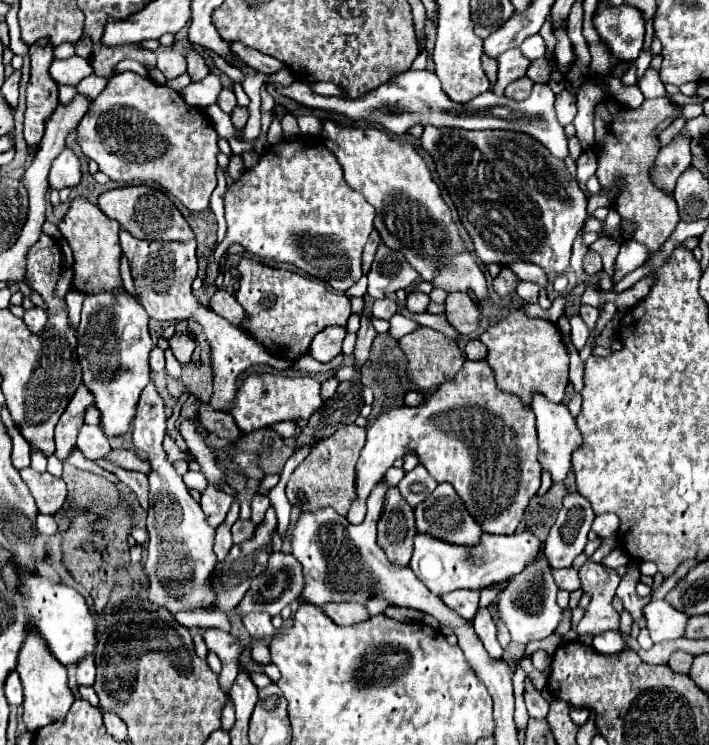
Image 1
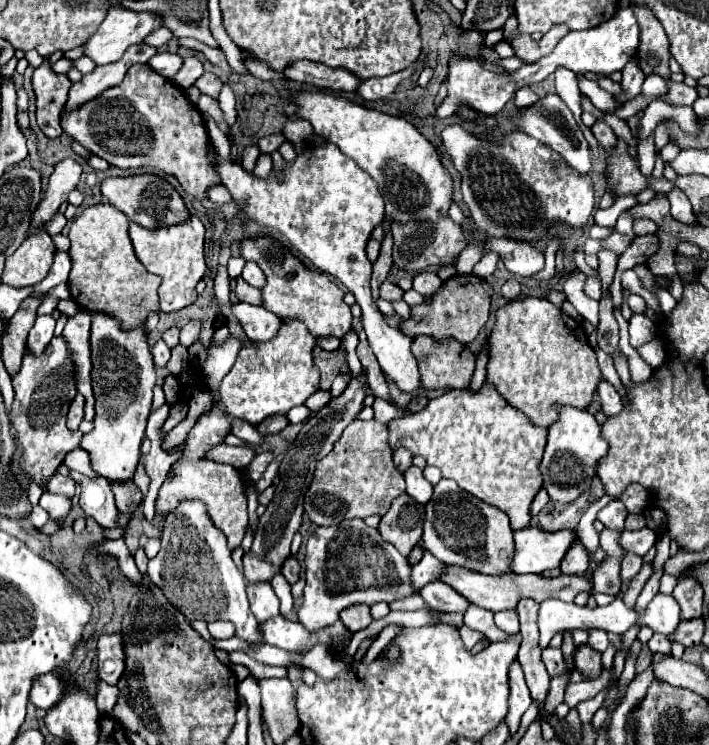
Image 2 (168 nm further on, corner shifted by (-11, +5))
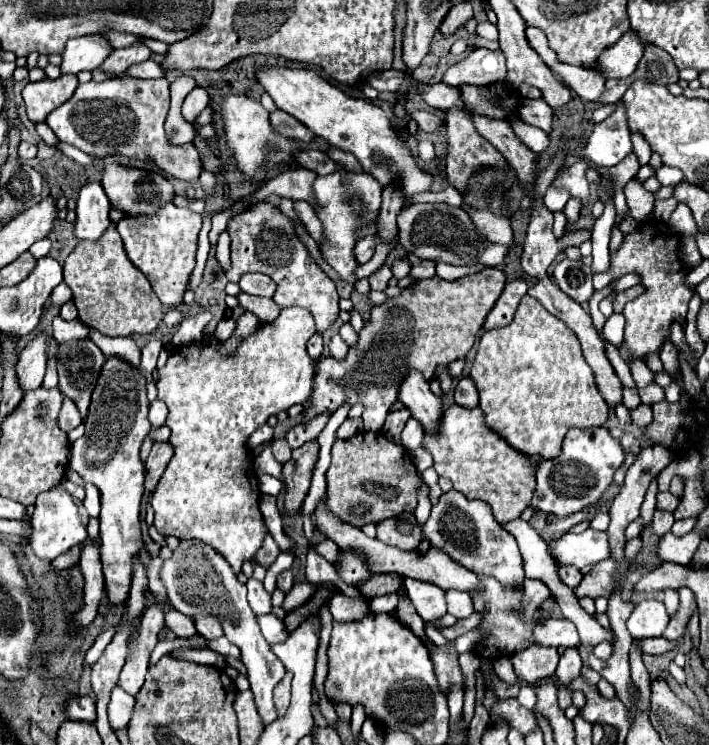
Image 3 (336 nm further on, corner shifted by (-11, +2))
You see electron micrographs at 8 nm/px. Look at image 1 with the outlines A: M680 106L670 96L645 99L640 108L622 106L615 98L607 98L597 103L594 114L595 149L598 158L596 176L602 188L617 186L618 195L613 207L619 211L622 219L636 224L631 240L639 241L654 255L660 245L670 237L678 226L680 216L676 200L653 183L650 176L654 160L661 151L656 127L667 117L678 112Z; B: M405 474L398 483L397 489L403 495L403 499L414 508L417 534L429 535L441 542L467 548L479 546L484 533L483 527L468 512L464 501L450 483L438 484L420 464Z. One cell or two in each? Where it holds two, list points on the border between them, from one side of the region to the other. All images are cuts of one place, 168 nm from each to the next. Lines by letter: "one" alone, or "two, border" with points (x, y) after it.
A: one
B: two, border (438, 484), (427, 496), (415, 508)

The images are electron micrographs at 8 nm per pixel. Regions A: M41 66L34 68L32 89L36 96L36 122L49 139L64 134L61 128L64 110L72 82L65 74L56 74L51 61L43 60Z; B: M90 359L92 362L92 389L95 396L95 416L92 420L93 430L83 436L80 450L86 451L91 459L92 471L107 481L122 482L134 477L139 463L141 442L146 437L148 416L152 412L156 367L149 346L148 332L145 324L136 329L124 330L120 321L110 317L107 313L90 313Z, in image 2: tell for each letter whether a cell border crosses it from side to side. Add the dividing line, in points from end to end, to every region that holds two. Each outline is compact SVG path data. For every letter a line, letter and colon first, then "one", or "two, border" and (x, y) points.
A: one
B: one

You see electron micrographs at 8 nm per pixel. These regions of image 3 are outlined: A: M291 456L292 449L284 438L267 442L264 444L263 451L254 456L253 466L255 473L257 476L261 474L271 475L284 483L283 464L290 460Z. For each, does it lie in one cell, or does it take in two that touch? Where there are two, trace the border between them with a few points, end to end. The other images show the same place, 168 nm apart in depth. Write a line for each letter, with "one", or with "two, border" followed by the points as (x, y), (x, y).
A: two, border (270, 442), (272, 456), (282, 464)

